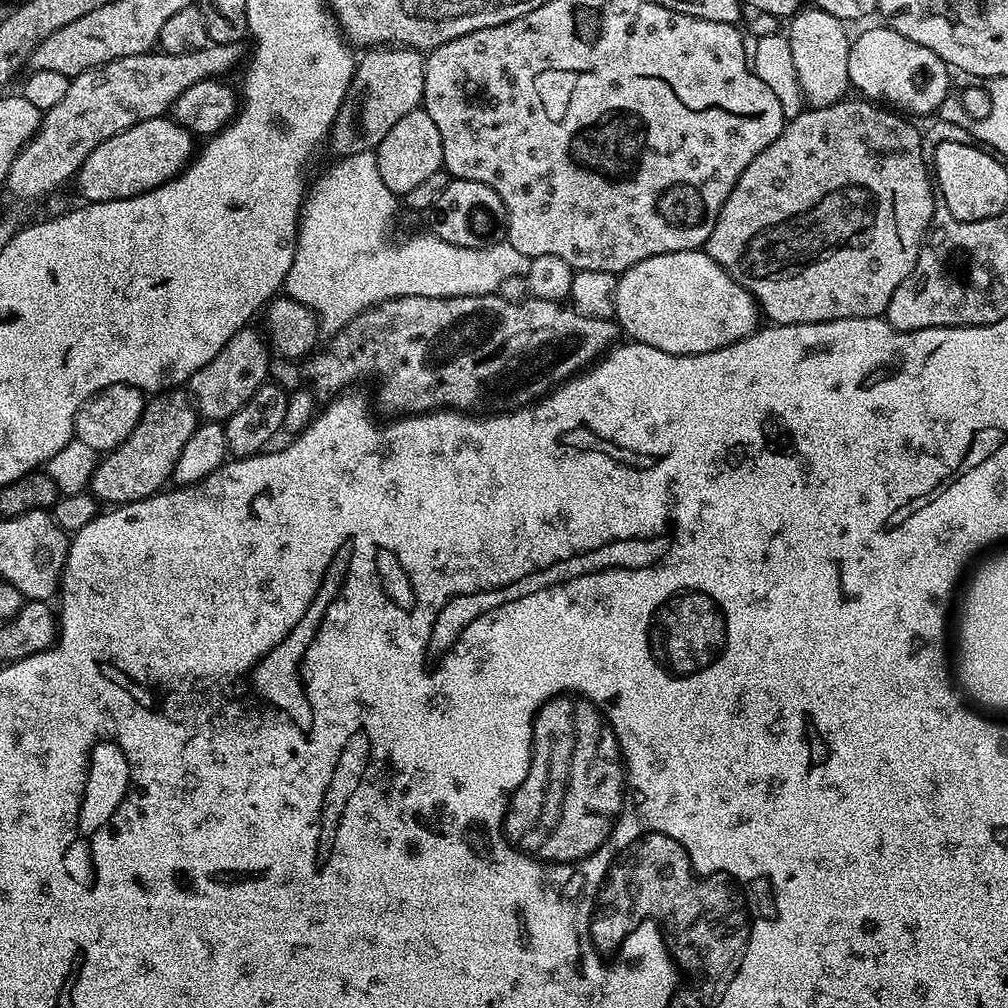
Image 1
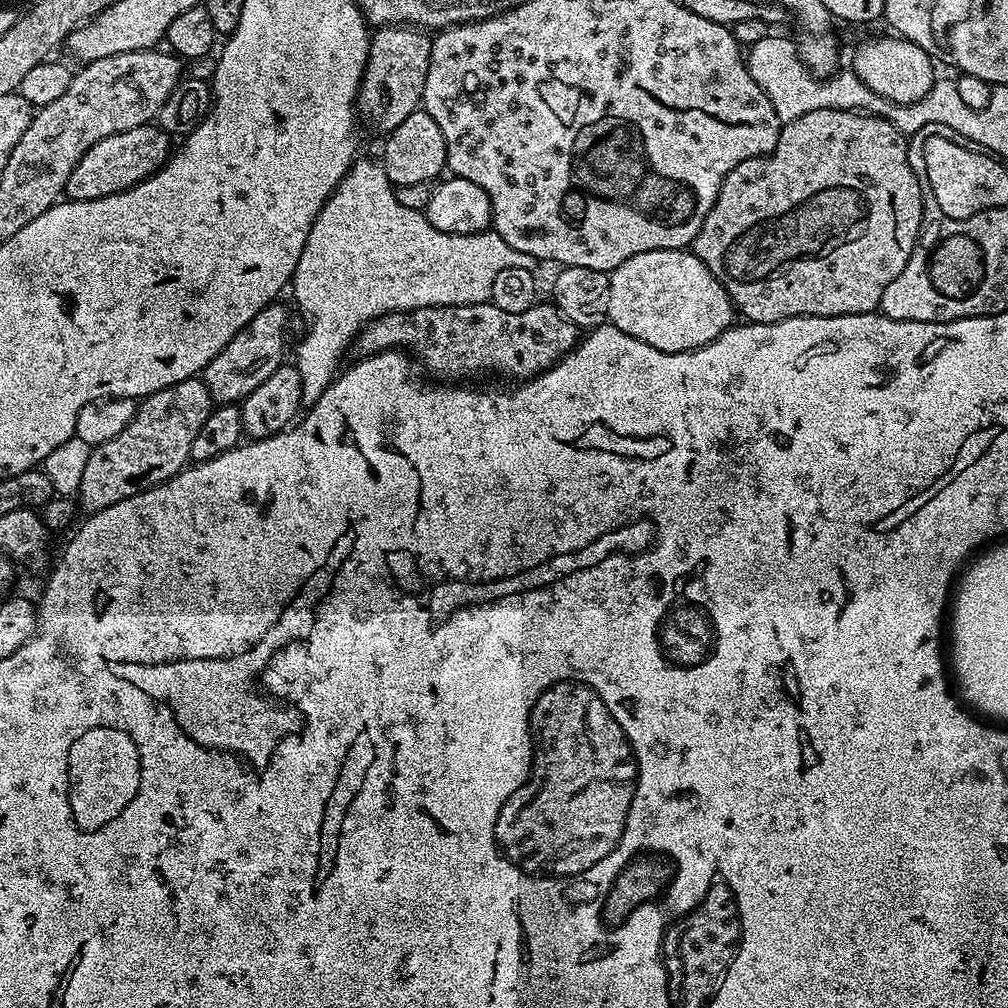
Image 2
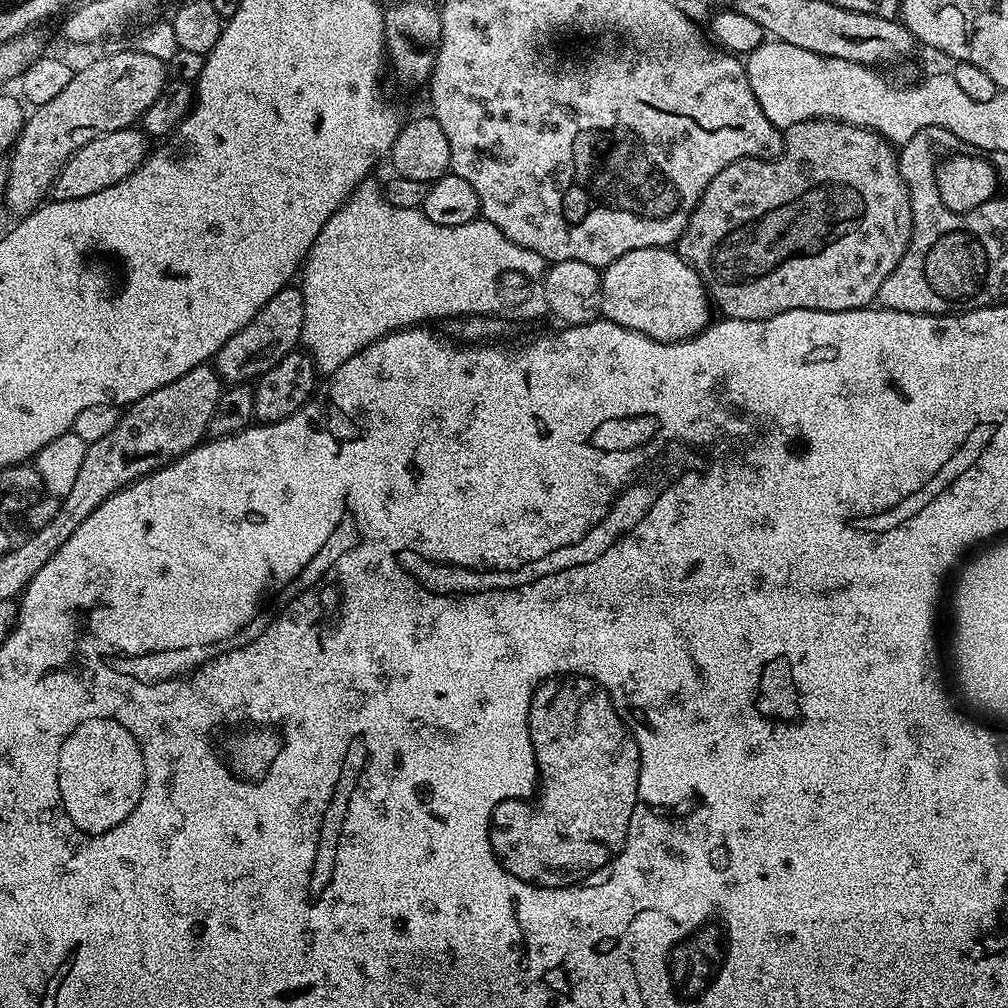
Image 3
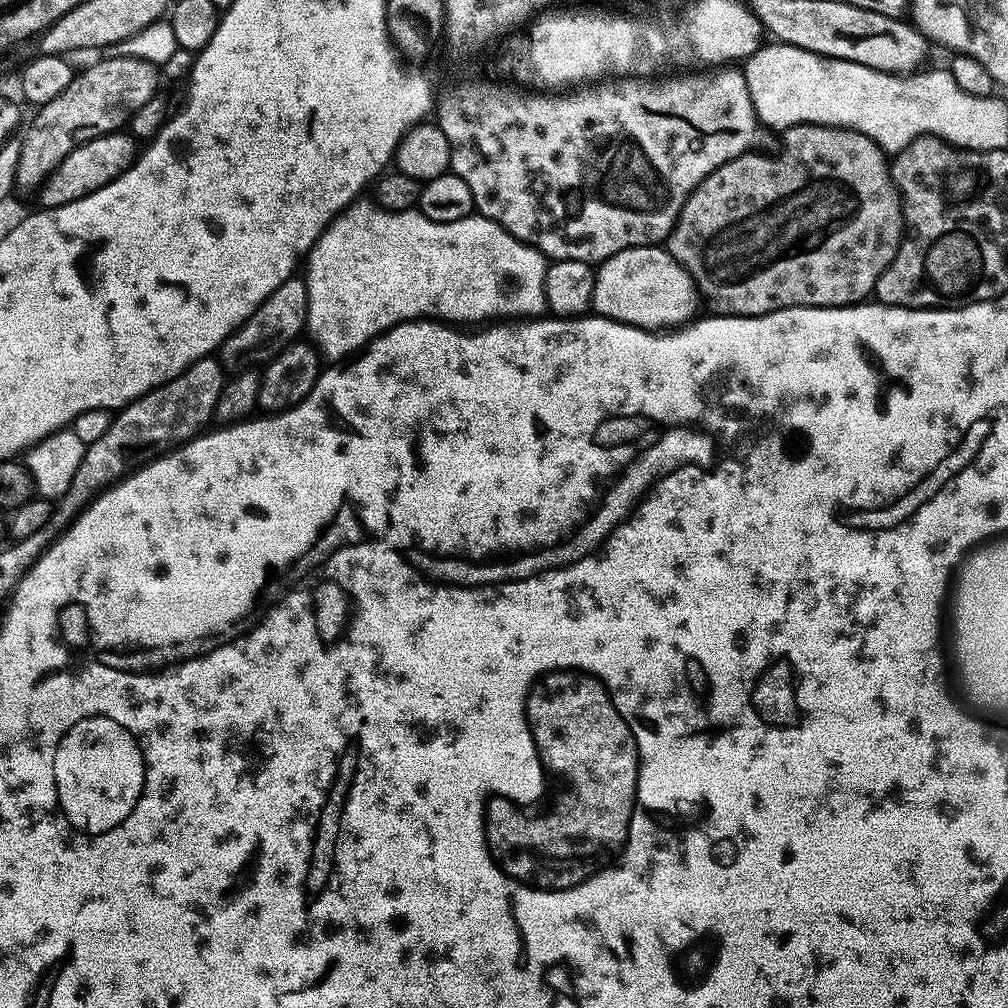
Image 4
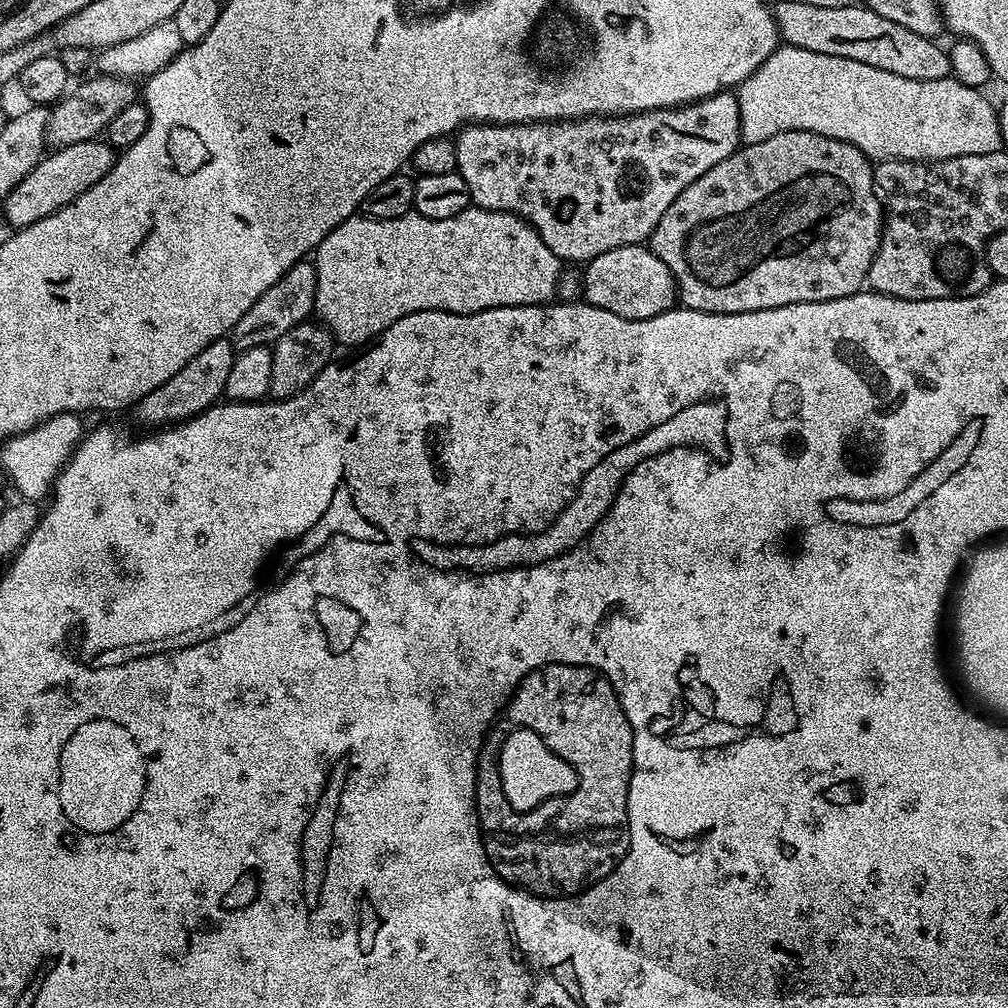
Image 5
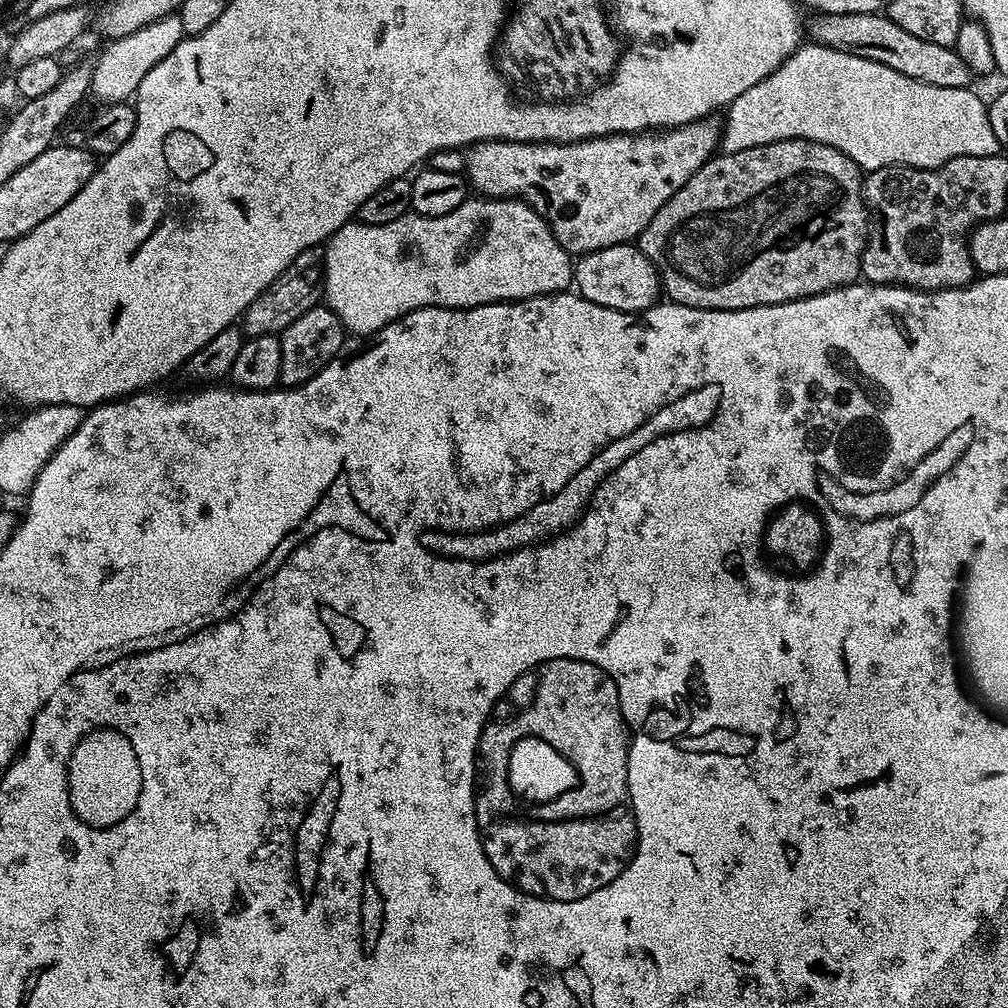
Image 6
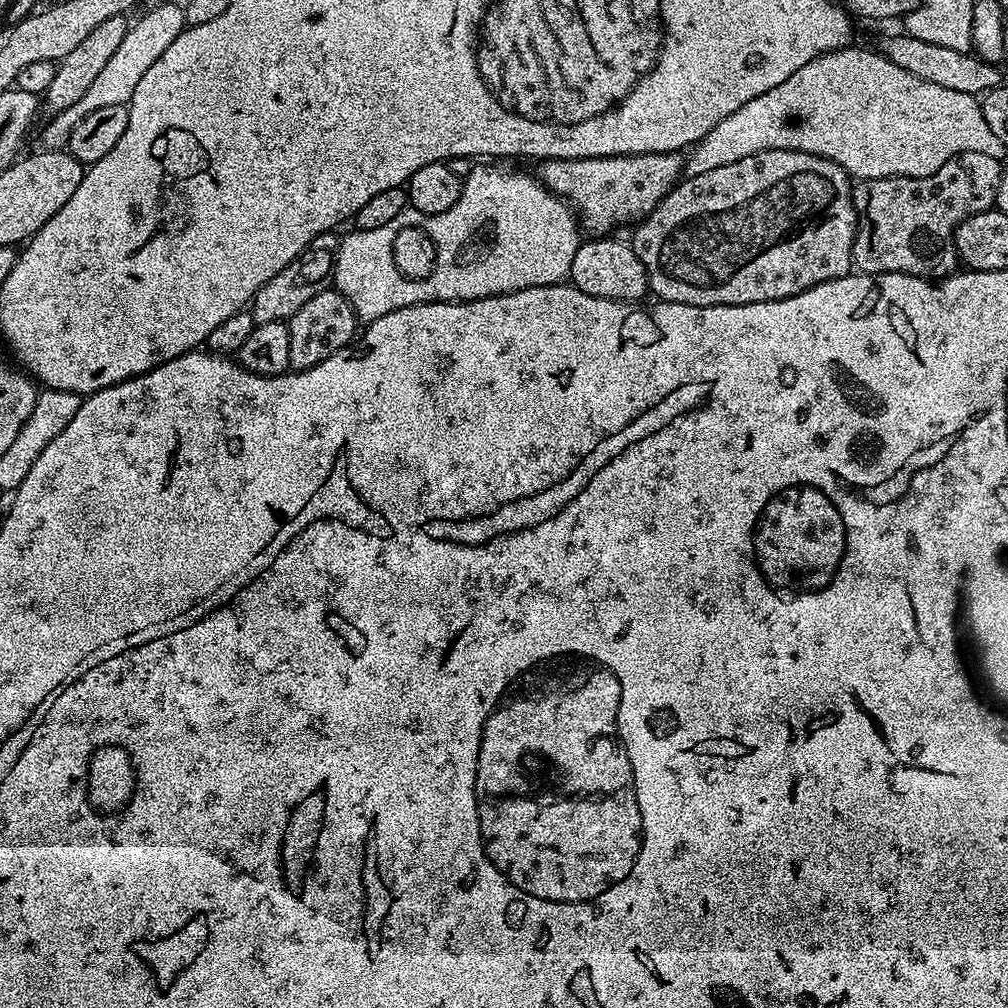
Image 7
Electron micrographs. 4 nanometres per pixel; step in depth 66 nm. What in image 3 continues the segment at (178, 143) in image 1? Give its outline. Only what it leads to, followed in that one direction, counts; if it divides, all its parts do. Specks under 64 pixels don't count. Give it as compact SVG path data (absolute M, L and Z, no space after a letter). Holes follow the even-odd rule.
M139 127L123 128L105 136L94 138L94 142L86 142L82 150L78 150L62 166L52 184L50 193L52 200L77 200L90 194L98 194L98 190L106 190L118 182L122 182L134 170L141 168L149 155L149 137Z

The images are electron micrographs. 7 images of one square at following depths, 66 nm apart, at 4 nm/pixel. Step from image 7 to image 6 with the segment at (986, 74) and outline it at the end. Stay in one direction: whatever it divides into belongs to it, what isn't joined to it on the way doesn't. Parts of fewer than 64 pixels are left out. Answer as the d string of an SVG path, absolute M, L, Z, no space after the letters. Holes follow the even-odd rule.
M816 14L811 18L810 36L817 44L882 62L882 66L890 66L890 70L898 70L898 74L906 74L906 78L914 78L930 86L967 88L973 83L970 66L958 58L955 47L947 48L938 46L938 42L926 42L902 30L902 26L898 26L898 22L886 14Z

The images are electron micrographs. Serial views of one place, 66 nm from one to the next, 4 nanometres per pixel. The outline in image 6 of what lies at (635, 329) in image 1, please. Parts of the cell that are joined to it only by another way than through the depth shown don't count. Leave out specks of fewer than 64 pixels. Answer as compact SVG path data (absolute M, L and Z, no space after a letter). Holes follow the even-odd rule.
M635 243L615 244L602 250L585 252L574 264L574 288L579 295L603 308L619 312L645 312L661 299L660 278L656 267Z

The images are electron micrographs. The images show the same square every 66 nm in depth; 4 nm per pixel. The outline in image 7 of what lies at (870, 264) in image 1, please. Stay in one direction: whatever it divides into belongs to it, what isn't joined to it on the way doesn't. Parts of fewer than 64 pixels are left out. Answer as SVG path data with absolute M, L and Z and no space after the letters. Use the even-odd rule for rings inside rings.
M762 150L758 154L750 154L750 158L738 158L738 162L730 162L730 166L718 166L718 170L681 179L671 192L664 195L659 206L635 225L636 233L630 237L630 243L634 254L638 254L638 262L642 262L646 270L648 287L651 295L656 295L657 301L705 308L719 304L753 304L790 298L853 271L852 247L858 227L856 203L852 201L853 187L848 171L838 166L838 162L798 150Z

